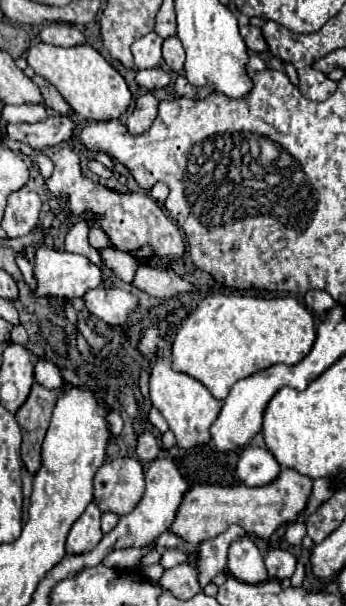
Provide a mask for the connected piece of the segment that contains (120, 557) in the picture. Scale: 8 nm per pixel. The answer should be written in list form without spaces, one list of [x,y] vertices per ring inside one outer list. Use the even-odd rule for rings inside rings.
[[[124,548],[124,550],[114,550],[112,554],[108,554],[102,564],[108,568],[136,568],[140,566],[141,558],[148,553],[148,548]]]

